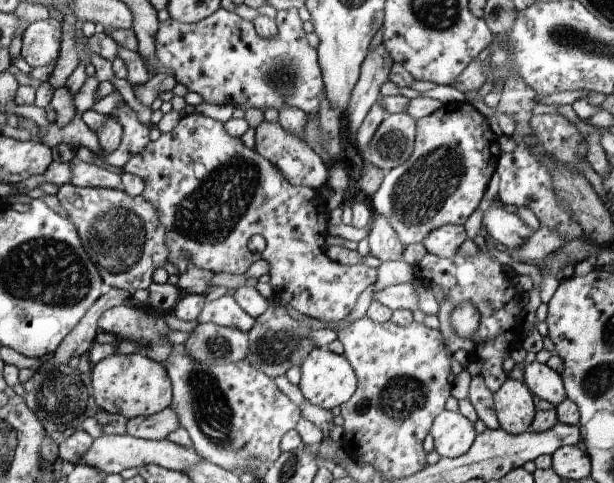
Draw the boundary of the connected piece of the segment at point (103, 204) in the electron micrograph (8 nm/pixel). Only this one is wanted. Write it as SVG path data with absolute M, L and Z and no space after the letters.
M67 183L60 187L60 191L56 194L56 196L58 197L61 206L64 207L64 210L66 210L68 213L70 218L69 221L72 222L72 225L74 225L79 232L79 237L86 248L86 252L89 254L92 262L98 266L100 277L104 280L104 285L107 285L108 288L111 287L127 291L130 294L135 293L137 290L148 289L151 287L153 284L153 272L157 268L164 267L166 264L166 256L169 254L166 244L166 232L163 228L163 225L160 225L159 213L156 211L156 208L153 208L141 195L130 197L124 190L120 191L115 189L81 188L76 187L72 183Z

